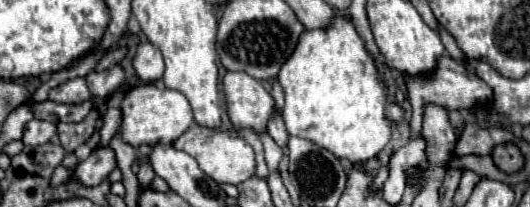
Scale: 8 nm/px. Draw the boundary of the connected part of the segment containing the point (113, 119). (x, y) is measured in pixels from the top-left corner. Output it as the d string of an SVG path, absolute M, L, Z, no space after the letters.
M110 108L104 116L104 126L100 130L100 146L108 146L110 138L120 130L120 120L122 120L122 114L118 108Z

